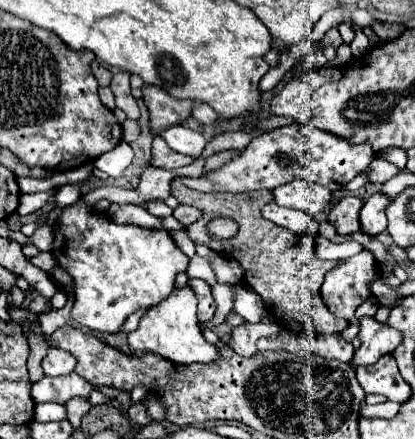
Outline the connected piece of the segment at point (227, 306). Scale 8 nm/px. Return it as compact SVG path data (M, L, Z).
M216 284L212 287L212 295L217 305L216 314L207 324L199 323L202 330L205 328L212 329L215 326L225 322L226 317L233 309L233 292L232 285Z

